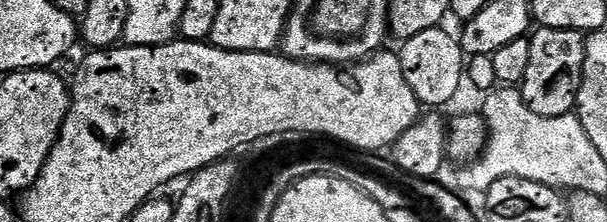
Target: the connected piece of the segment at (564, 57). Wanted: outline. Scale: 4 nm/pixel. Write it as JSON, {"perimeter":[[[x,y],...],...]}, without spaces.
{"perimeter":[[[540,27],[531,34],[530,63],[526,66],[522,82],[524,101],[530,111],[544,117],[556,117],[566,116],[575,110],[578,87],[582,87],[584,39],[585,34],[578,29]]]}

